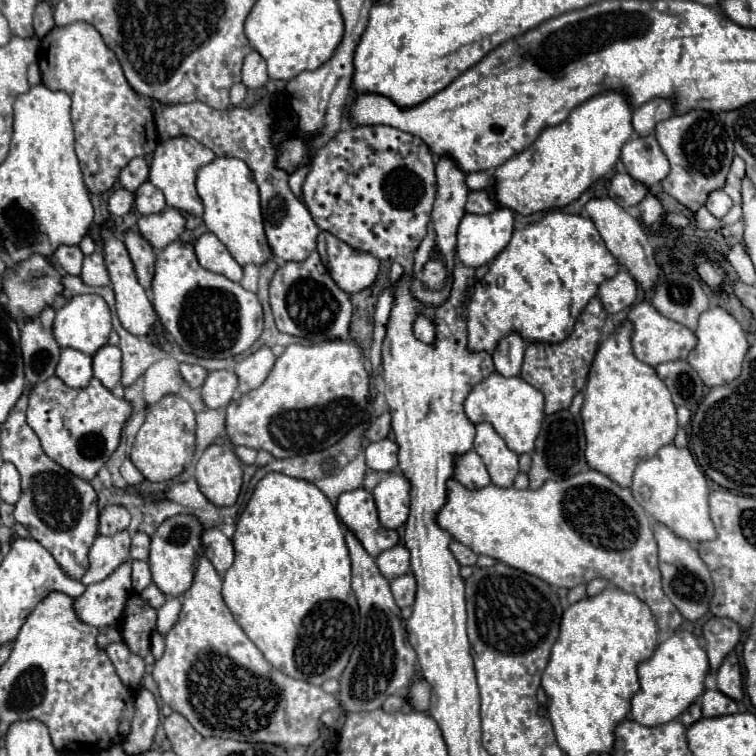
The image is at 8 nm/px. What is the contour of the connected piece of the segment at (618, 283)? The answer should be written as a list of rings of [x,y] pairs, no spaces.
[[[621,269],[615,277],[607,279],[599,287],[599,299],[607,313],[625,311],[627,307],[633,305],[635,297],[637,297],[637,283],[625,269]]]

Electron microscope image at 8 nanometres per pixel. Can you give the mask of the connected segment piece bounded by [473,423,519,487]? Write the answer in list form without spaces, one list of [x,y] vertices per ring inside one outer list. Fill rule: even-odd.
[[[491,423],[477,425],[473,449],[483,459],[493,485],[497,485],[497,487],[513,485],[513,479],[519,473],[519,465],[517,465],[519,455],[513,453],[511,449],[507,449],[505,441],[497,435],[497,431],[493,429]]]

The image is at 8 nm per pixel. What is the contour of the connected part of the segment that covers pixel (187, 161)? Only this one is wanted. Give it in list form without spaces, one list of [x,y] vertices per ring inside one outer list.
[[[173,137],[173,139],[161,141],[153,151],[153,159],[149,165],[149,181],[157,189],[163,191],[169,207],[175,207],[175,209],[189,213],[189,215],[195,215],[195,217],[201,217],[203,203],[195,191],[195,177],[197,177],[197,169],[211,163],[213,159],[215,159],[213,151],[203,147],[193,137]]]

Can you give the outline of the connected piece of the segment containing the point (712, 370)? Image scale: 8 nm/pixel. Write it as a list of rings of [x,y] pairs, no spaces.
[[[709,307],[707,311],[703,311],[699,317],[699,325],[695,329],[695,337],[697,337],[697,345],[689,353],[687,363],[699,373],[705,385],[709,387],[727,385],[727,381],[733,381],[735,377],[739,377],[739,369],[749,349],[749,343],[747,343],[745,331],[729,311],[725,311],[723,307]]]

